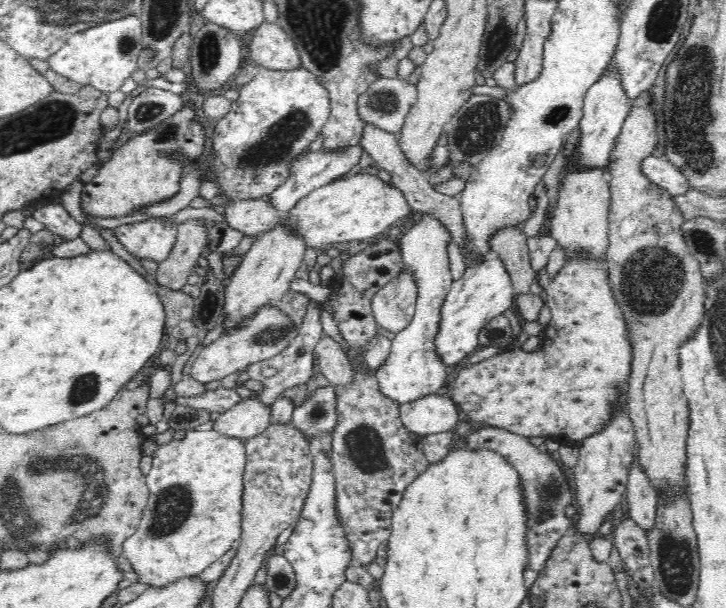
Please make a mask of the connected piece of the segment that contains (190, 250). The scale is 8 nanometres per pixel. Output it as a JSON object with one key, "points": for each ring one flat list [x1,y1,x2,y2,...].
{"points":[[188,220,176,225,176,240,168,258,160,263,153,286,182,290,188,276,201,262,201,254,207,246,208,228,204,220]]}

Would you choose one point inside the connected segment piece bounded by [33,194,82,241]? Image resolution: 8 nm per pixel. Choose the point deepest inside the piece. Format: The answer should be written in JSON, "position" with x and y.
{"position":[56,220]}

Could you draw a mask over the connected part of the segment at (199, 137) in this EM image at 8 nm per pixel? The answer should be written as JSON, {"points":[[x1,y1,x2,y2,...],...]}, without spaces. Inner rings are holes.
{"points":[[184,104,174,116,160,122,158,126,148,129,140,136,134,136,114,149,110,158,97,168,98,174,92,182,82,183,80,210,88,218,122,218,160,202,172,199,179,191,180,180,186,174,183,166,188,162,196,162,205,148,206,127,200,122,196,112]]}

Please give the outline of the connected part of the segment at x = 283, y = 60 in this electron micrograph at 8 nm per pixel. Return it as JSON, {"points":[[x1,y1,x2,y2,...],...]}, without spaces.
{"points":[[265,20,251,34,248,46,248,54,260,68,277,71,303,68,295,42,276,23]]}

